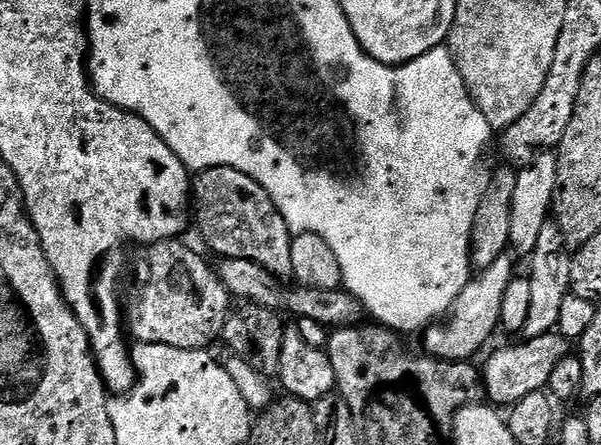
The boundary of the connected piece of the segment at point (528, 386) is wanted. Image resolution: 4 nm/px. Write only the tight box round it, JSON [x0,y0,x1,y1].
[481,333,572,407]

